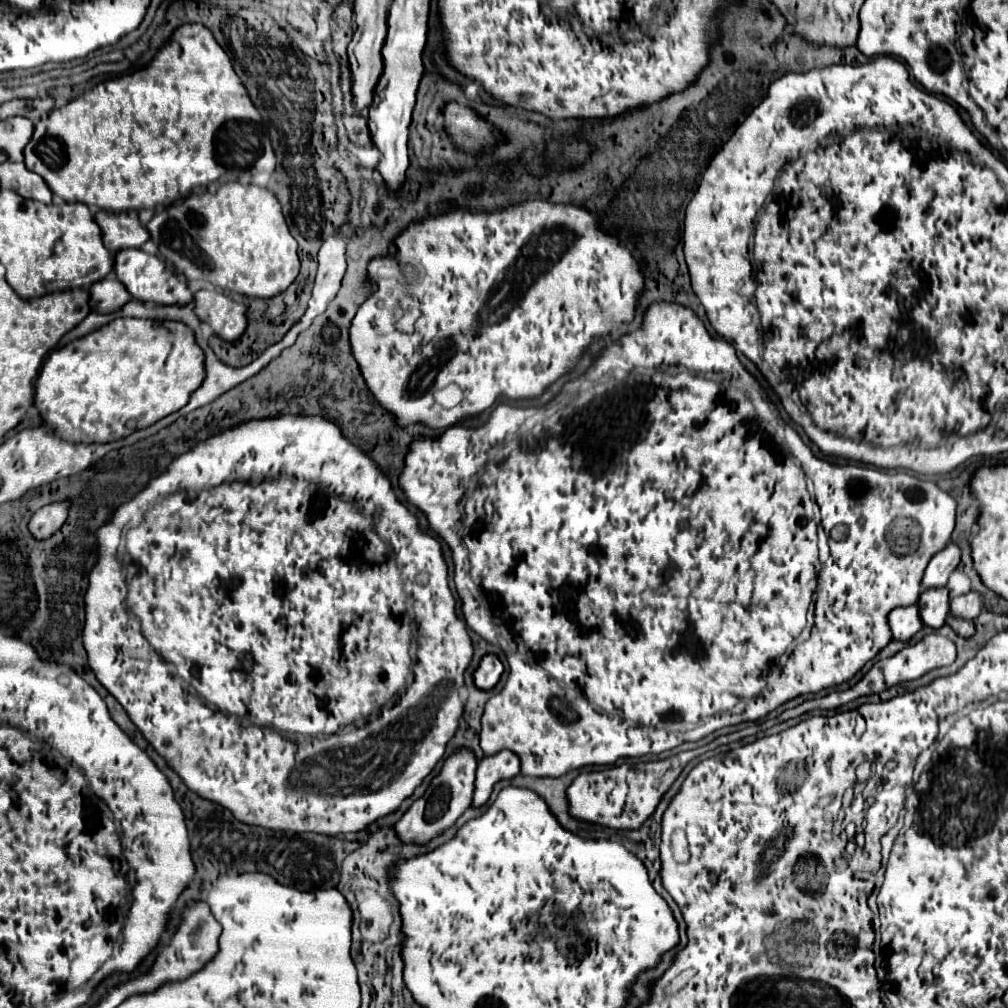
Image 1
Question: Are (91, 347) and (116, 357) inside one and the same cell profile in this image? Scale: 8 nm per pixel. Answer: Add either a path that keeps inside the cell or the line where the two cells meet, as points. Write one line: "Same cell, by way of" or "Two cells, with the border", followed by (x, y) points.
Same cell, by way of (103, 354)

